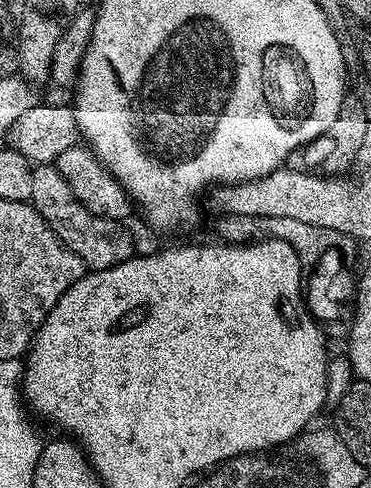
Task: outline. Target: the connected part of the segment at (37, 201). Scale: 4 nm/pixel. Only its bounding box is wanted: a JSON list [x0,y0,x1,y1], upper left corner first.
[31,164,134,271]

